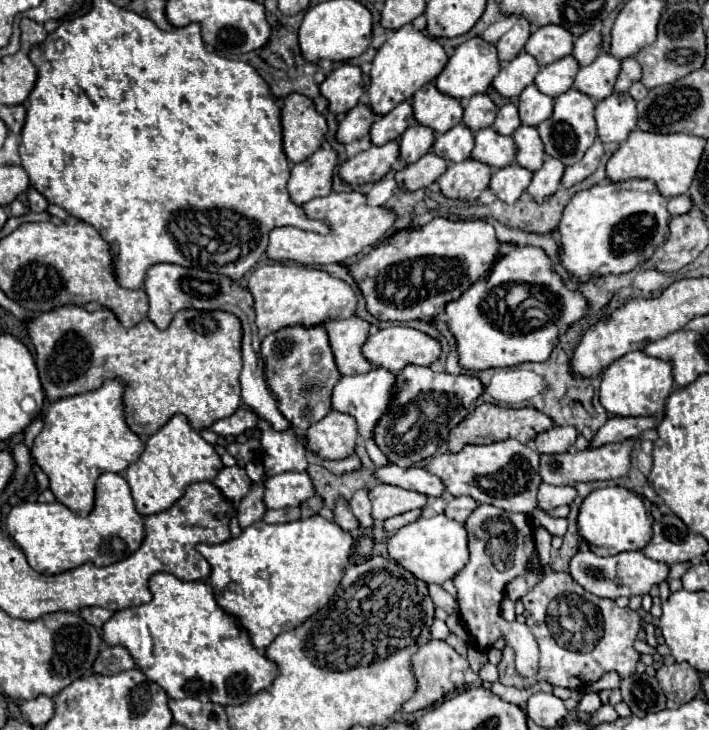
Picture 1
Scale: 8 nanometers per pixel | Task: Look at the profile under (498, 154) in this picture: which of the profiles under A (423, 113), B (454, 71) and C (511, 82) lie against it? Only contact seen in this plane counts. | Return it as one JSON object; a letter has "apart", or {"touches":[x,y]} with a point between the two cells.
{"A":"apart","B":"apart","C":"apart"}

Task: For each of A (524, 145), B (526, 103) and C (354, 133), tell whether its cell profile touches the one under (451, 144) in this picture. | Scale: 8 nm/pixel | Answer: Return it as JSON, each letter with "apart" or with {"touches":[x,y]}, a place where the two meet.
{"A":"apart","B":"apart","C":"apart"}

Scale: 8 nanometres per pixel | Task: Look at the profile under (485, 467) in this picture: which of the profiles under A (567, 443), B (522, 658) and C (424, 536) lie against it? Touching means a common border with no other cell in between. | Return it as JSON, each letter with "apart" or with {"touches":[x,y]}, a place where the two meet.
{"A":{"touches":[535,449]},"B":{"touches":[502,508]},"C":"apart"}

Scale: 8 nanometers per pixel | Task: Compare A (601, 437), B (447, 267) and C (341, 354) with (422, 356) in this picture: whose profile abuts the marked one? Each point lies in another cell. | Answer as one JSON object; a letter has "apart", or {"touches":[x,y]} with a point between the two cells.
{"A":"apart","B":{"touches":[398,323]},"C":{"touches":[362,346]}}

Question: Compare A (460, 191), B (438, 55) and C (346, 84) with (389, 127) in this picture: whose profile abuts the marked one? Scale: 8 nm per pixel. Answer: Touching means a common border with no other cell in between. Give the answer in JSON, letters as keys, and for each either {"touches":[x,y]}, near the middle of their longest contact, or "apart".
{"A":"apart","B":{"touches":[394,107]},"C":"apart"}

